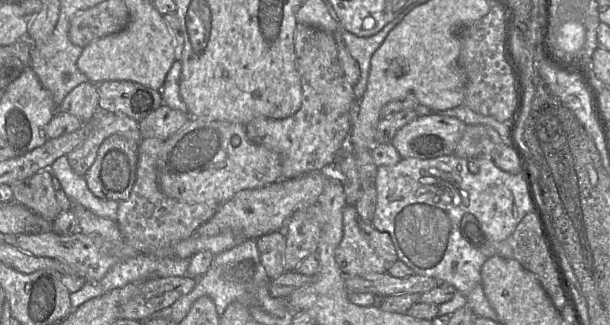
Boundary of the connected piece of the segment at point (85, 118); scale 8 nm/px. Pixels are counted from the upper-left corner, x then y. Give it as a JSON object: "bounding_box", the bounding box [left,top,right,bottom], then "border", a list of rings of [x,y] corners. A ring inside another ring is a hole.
{"bounding_box":[57,81,99,123],"border":[[[86,81],[72,89],[59,105],[57,112],[67,112],[78,117],[82,123],[90,121],[94,112],[99,108],[99,95],[95,83]]]}

